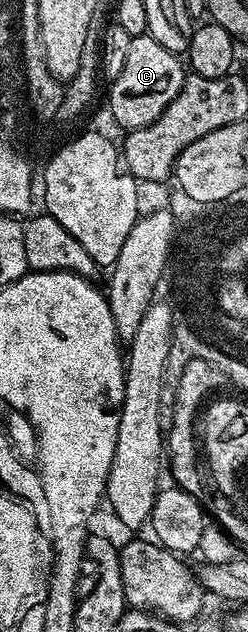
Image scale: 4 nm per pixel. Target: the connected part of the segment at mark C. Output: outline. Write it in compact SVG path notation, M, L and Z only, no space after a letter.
M149 32L131 38L128 44L128 56L124 60L124 69L120 72L120 76L116 76L109 83L110 114L114 117L115 124L123 126L123 131L129 132L142 129L157 121L159 116L165 112L165 109L172 104L174 97L181 92L182 83L187 75L183 59L177 54L168 52L168 48L164 48L164 44L156 41Z

